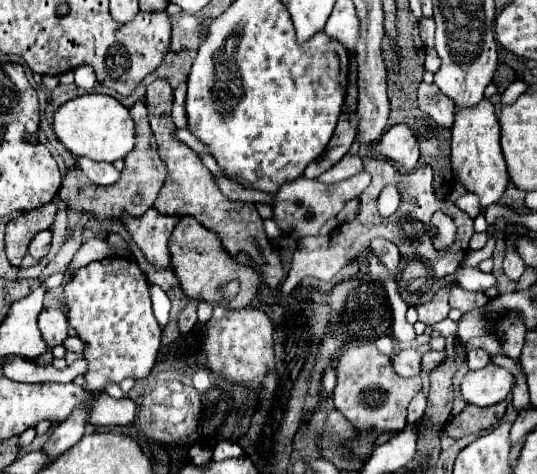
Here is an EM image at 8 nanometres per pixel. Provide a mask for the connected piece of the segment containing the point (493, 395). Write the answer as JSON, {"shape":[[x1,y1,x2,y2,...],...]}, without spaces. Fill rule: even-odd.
{"shape":[[488,363,480,371,468,371,460,383,460,393,464,401,478,407,488,407,504,401,510,389,512,375,506,369,496,367,494,363]]}

